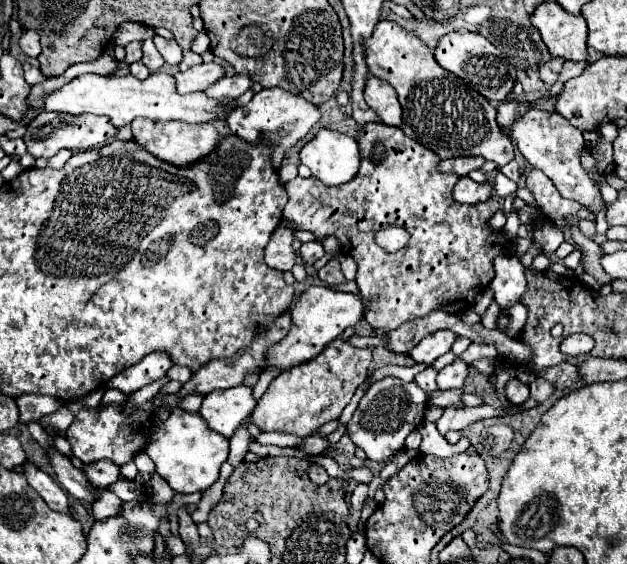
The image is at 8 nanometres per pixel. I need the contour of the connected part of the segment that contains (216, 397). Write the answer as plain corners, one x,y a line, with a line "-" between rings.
234,386
228,390
218,390
204,396
204,402
198,410
206,426
224,438
232,438
238,422
242,422
248,412
252,412
256,400
252,398
252,390
248,386

